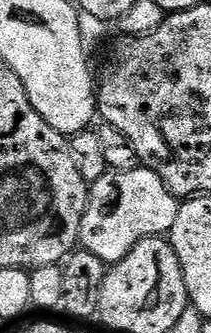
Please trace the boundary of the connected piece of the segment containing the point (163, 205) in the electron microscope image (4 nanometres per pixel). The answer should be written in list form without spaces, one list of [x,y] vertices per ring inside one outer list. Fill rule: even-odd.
[[[141,165],[130,171],[107,170],[106,175],[90,187],[90,199],[78,234],[81,246],[100,257],[102,263],[116,264],[128,257],[140,241],[169,236],[172,225],[176,225],[179,206],[179,200],[154,171]]]

